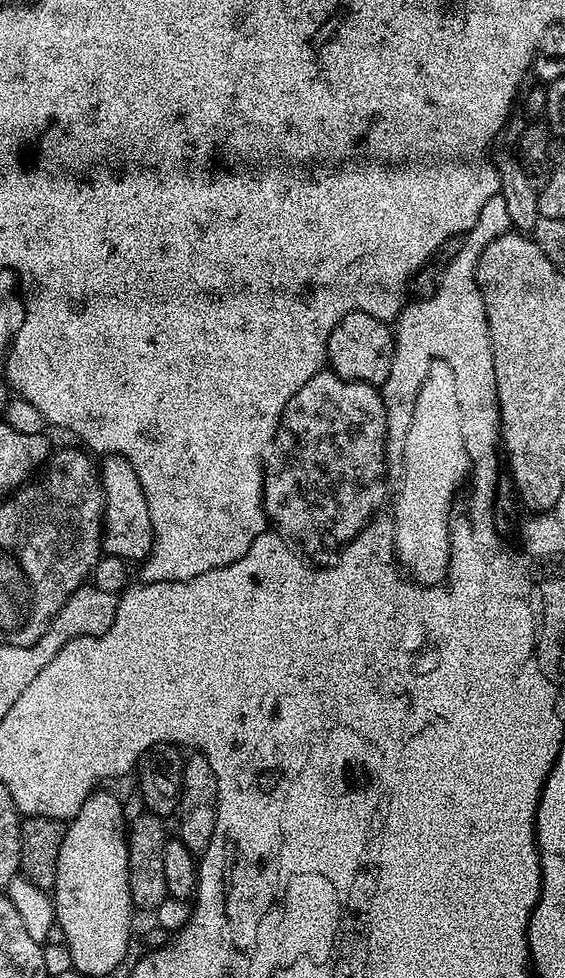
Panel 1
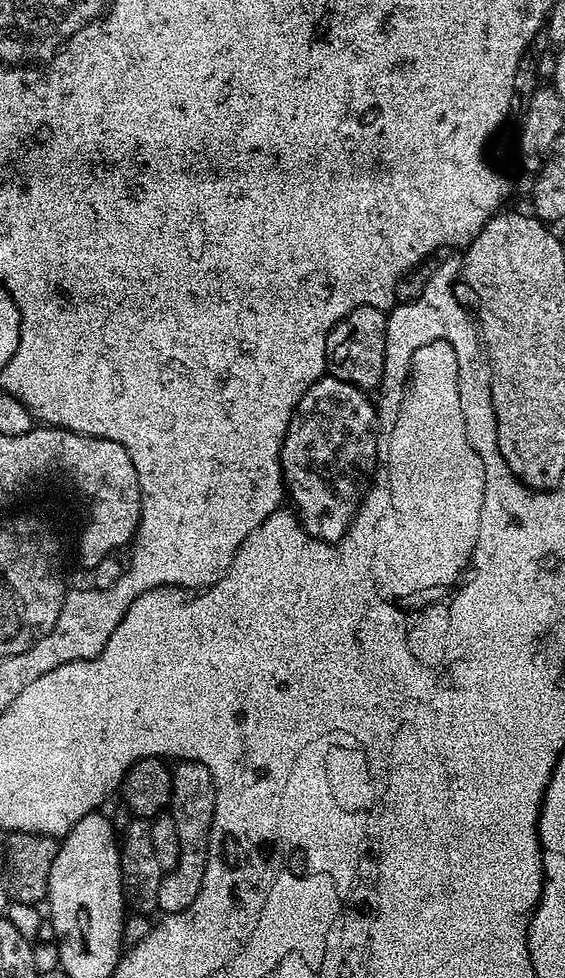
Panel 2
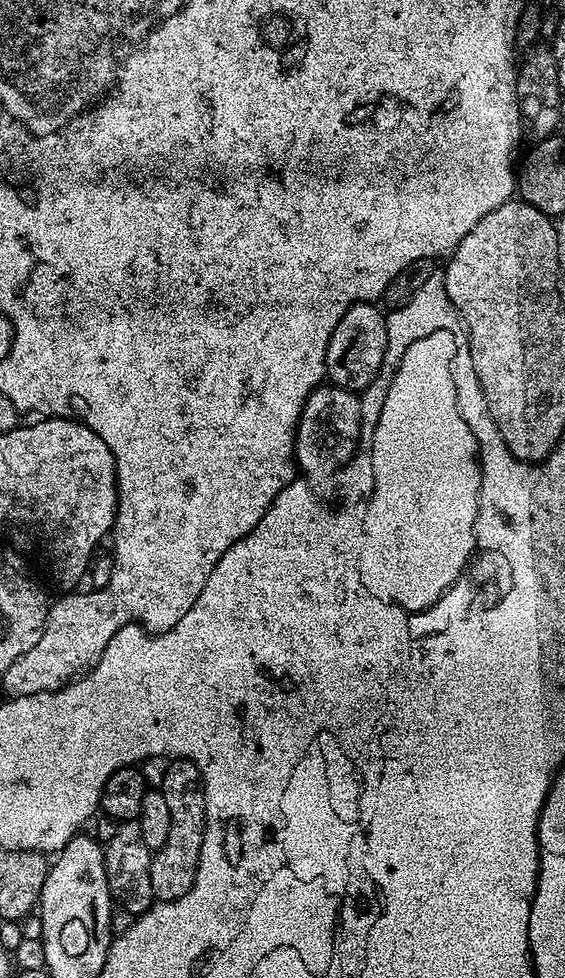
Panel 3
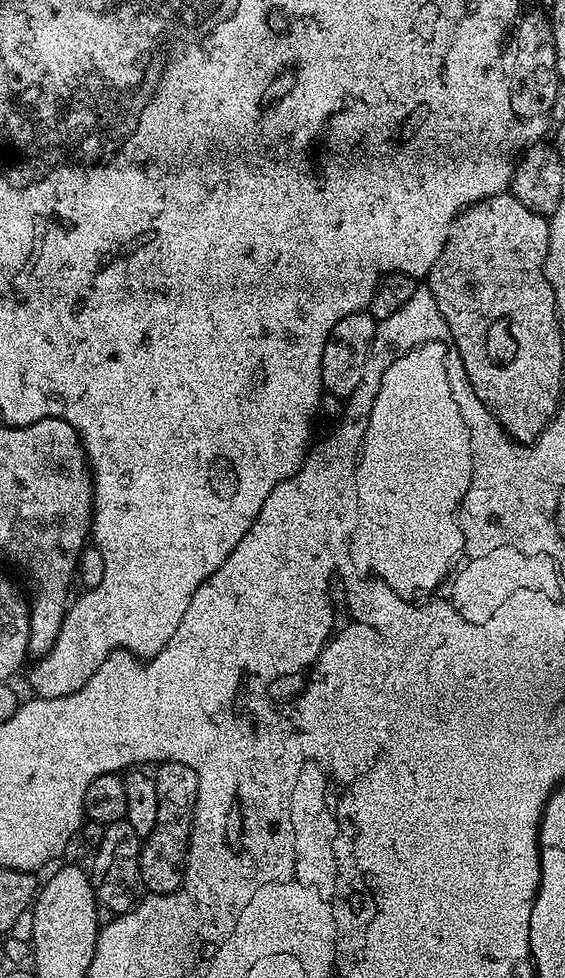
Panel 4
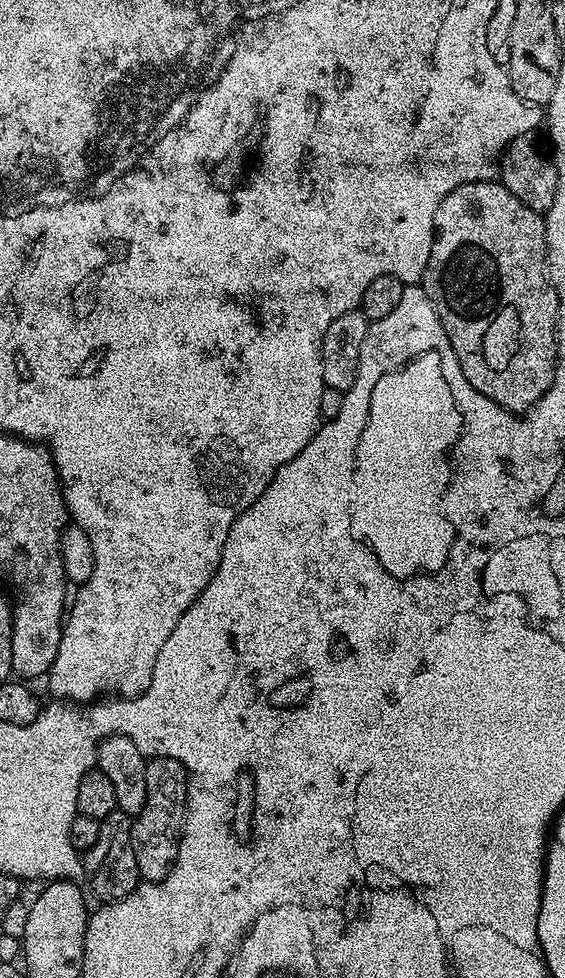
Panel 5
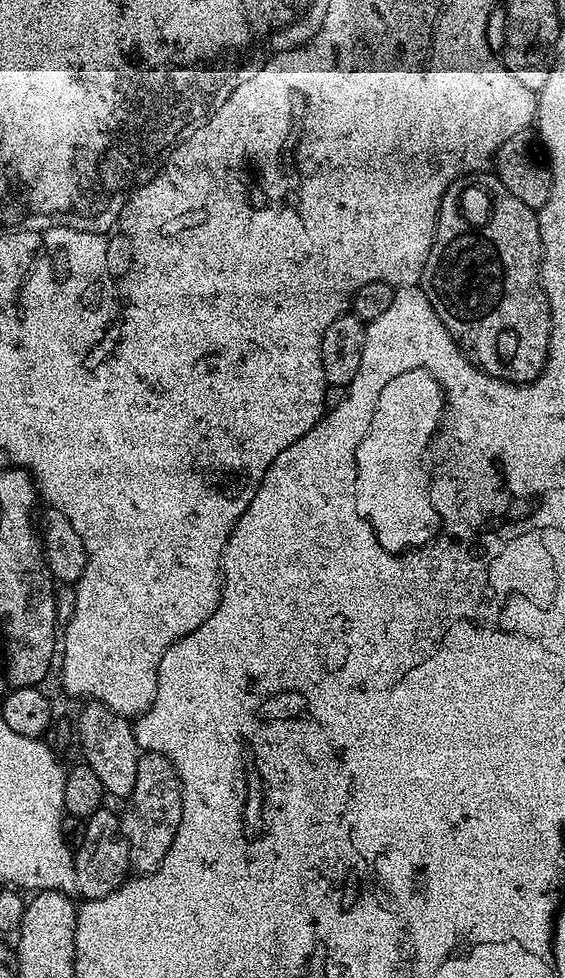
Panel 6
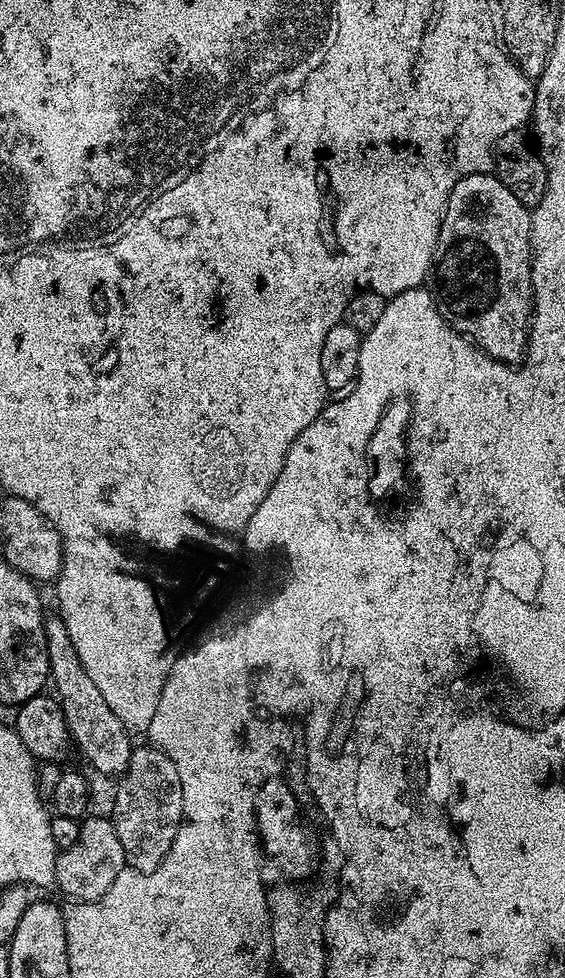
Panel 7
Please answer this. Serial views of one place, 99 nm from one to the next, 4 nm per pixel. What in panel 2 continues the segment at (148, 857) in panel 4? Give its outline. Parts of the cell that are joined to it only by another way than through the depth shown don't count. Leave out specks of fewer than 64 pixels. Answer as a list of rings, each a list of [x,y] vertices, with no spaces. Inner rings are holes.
[[[182,760],[172,768],[170,815],[174,818],[174,826],[178,826],[178,862],[161,875],[156,903],[161,913],[186,910],[190,902],[198,898],[198,890],[202,890],[202,878],[206,878],[208,843],[214,822],[214,798],[217,794],[210,770],[206,770],[206,766],[196,760]]]

